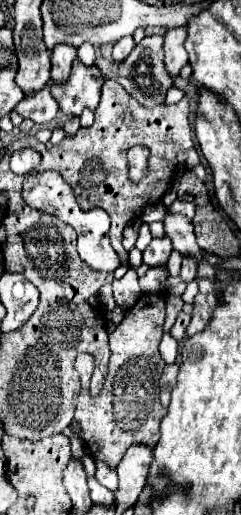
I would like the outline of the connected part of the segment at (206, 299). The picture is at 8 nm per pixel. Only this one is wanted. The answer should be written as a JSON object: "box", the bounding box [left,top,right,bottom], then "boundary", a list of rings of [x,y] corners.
{"box":[187,280,219,336],"boundary":[[[199,280],[199,294],[193,300],[193,314],[191,314],[191,324],[187,328],[187,336],[203,332],[209,326],[211,312],[217,304],[219,300],[217,294],[213,292],[211,280]]]}

